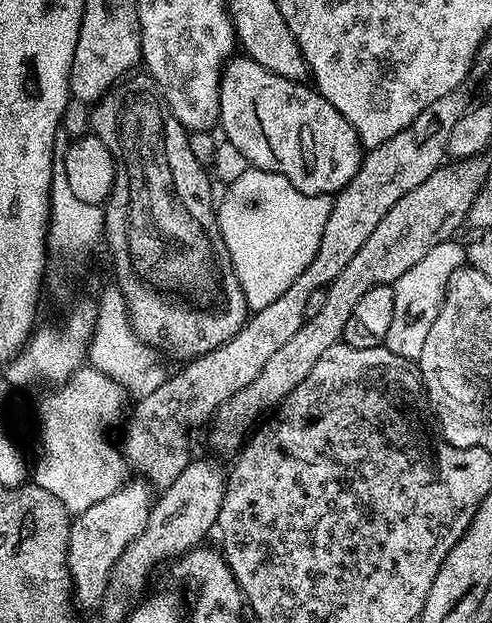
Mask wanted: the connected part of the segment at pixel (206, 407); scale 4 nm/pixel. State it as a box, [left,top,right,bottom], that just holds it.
[120,90,472,490]

